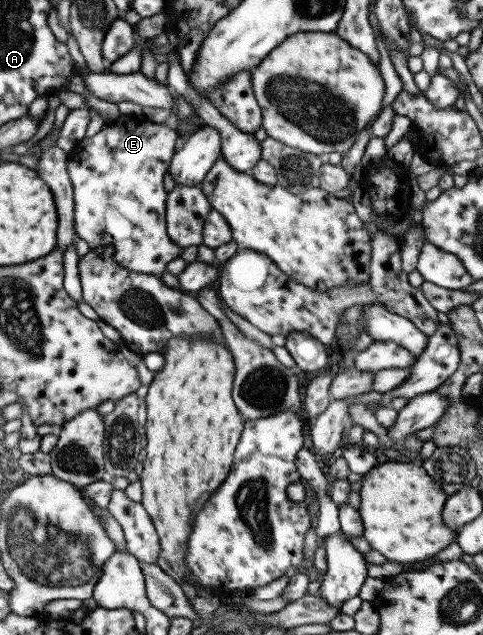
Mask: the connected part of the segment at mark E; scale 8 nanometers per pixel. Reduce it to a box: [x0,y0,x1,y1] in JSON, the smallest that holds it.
[67,115,183,276]

